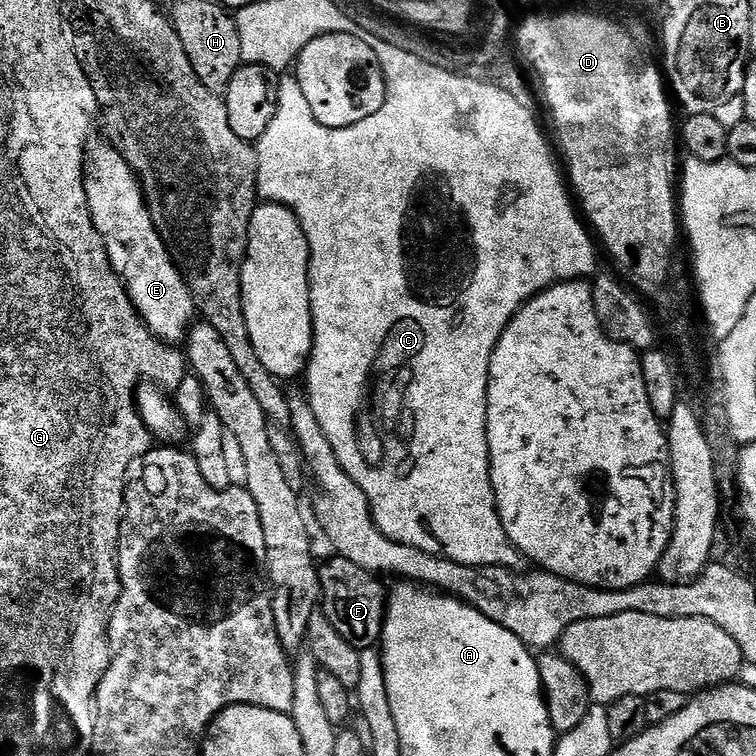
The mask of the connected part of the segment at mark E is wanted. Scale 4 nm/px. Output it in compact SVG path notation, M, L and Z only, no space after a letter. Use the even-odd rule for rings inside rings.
M93 143L86 153L84 189L88 195L88 209L92 215L92 221L102 238L104 249L108 251L108 260L124 284L137 314L143 318L144 325L159 340L173 346L179 345L197 319L196 303L188 284L184 281L183 274L173 262L168 248L162 242L162 238L154 226L148 204L144 201L144 191L140 188L140 179L134 174L134 170L126 162L126 158L122 158L122 154L118 154L118 150L112 144Z

